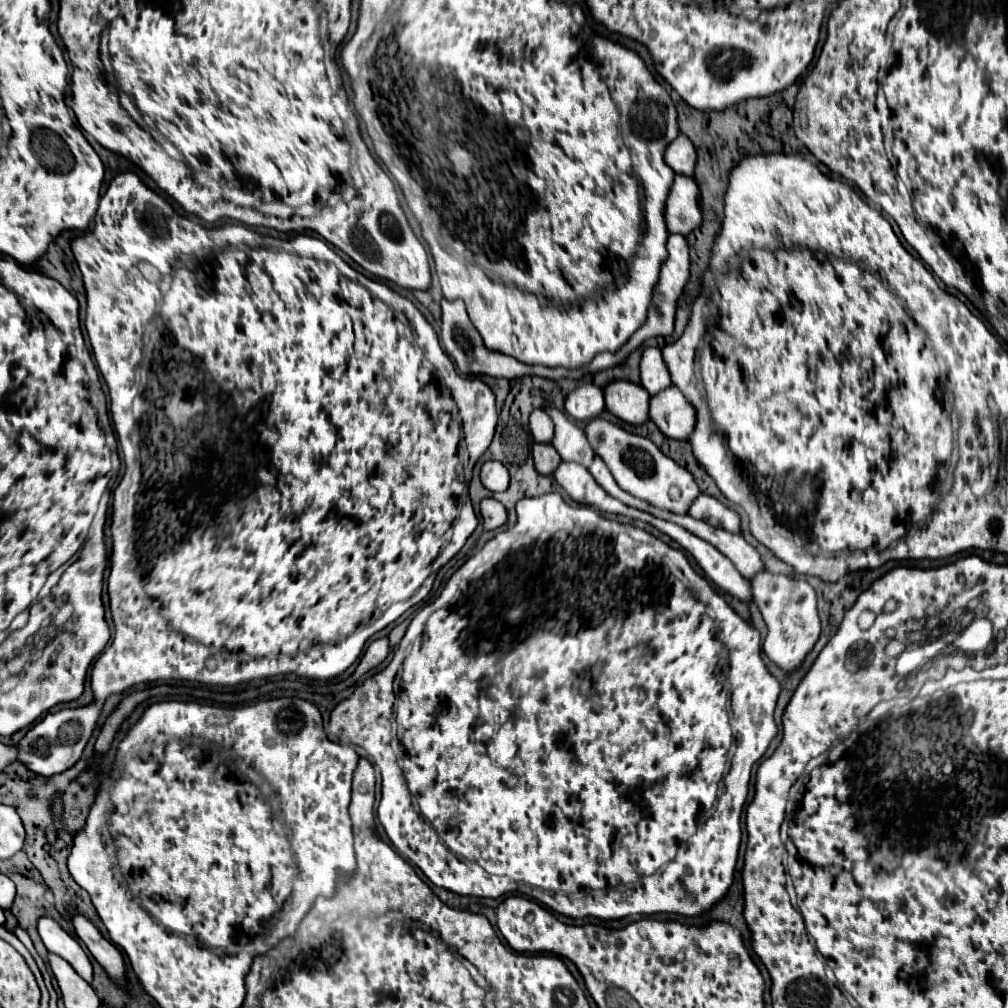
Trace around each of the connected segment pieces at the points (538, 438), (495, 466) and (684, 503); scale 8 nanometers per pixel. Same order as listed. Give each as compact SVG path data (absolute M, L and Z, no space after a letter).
M534 409L530 415L530 431L536 443L550 443L554 437L554 425L550 415L546 415L544 409Z
M486 461L482 465L482 485L490 491L506 491L506 487L510 485L510 473L506 469L504 463L500 461Z
M592 419L586 427L586 437L592 445L592 449L596 451L596 455L600 455L604 459L604 463L608 465L608 469L612 471L616 483L632 493L634 497L640 497L644 501L648 501L650 505L668 509L672 513L688 513L690 503L700 495L698 485L694 483L694 477L690 475L690 471L686 471L684 467L678 467L678 463L666 459L666 455L662 455L662 451L658 451L658 447L640 435L632 435L628 431L624 431L622 427L604 421L604 419Z

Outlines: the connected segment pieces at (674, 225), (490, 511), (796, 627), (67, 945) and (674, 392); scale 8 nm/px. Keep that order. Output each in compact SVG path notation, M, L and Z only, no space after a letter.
M676 175L668 201L666 201L666 223L668 223L668 231L670 233L680 233L680 235L688 235L690 231L694 231L696 227L700 227L702 223L702 211L698 211L700 203L698 203L698 187L694 187L694 179L686 177L686 175Z
M492 497L482 499L482 503L480 503L480 513L482 513L482 517L484 517L484 529L488 529L488 531L502 527L502 525L506 523L506 519L508 519L506 507L502 507L502 503L498 503L498 501L492 499Z
M768 571L758 573L750 579L754 603L758 605L766 625L768 635L764 641L764 653L772 663L782 667L782 671L796 671L806 655L812 651L820 635L820 617L816 611L816 591L802 579L792 579L786 575L772 575Z
M42 917L38 921L38 933L40 933L46 949L50 953L56 953L62 959L66 959L84 981L90 983L90 979L94 979L92 963L90 963L88 955L84 953L80 943L74 937L70 937L54 919Z
M668 387L650 399L650 419L672 439L688 439L694 431L694 407L678 387Z

